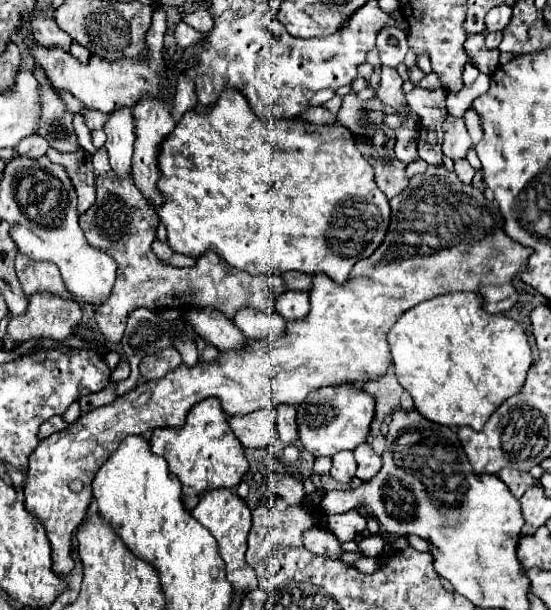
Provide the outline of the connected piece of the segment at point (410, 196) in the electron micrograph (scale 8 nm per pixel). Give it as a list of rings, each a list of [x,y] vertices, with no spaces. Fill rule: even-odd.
[[[429,166],[427,172],[411,178],[403,194],[397,194],[391,200],[391,224],[381,246],[373,252],[373,256],[359,260],[353,266],[353,272],[345,284],[331,282],[327,274],[317,274],[311,288],[311,310],[307,318],[299,322],[289,322],[287,334],[283,338],[249,342],[245,350],[221,352],[221,358],[215,364],[199,362],[195,368],[181,364],[165,378],[143,382],[115,402],[81,414],[81,418],[75,420],[75,424],[71,424],[67,430],[43,438],[29,456],[25,506],[43,522],[47,530],[47,538],[53,550],[53,572],[69,574],[75,568],[75,562],[71,558],[71,538],[75,528],[83,522],[85,510],[91,502],[91,482],[103,462],[107,462],[107,458],[119,448],[119,444],[127,436],[145,434],[153,428],[183,426],[191,406],[209,396],[217,396],[223,410],[233,416],[247,414],[259,408],[277,408],[279,404],[301,404],[309,392],[323,386],[377,380],[387,372],[391,364],[391,352],[387,346],[387,334],[391,326],[399,320],[403,312],[439,294],[469,290],[483,296],[483,306],[491,314],[505,314],[507,310],[511,310],[519,300],[513,278],[521,272],[521,266],[531,256],[531,248],[525,248],[505,234],[503,214],[493,200],[489,200],[473,184],[469,186],[469,190],[455,192],[455,182],[459,182],[455,178],[455,172],[445,172],[445,166]]]

